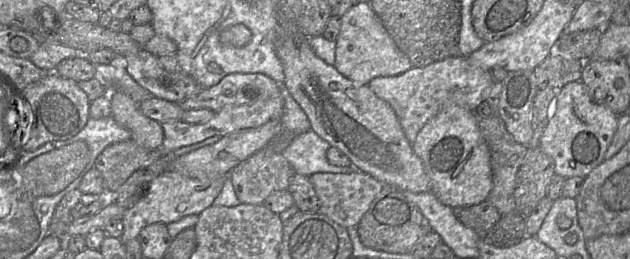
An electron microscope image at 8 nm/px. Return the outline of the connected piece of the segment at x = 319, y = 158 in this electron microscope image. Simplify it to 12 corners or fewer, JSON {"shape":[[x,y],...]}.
{"shape":[[309,130],[295,135],[283,156],[297,174],[351,173],[331,165],[330,145]]}

